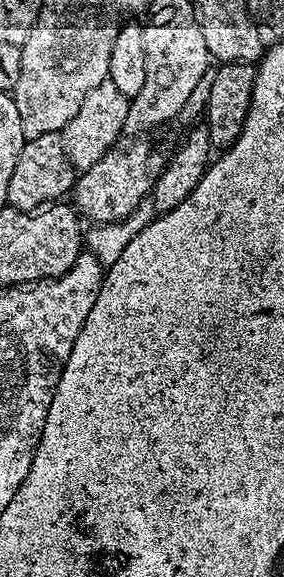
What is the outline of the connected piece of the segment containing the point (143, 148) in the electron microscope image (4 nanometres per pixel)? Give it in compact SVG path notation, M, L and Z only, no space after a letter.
M133 141L130 147L110 149L99 161L95 161L95 165L91 165L91 169L76 176L71 199L84 218L86 215L93 219L89 221L94 224L114 223L131 214L141 200L152 192L166 166L166 160L161 159L159 152L153 151L151 144L141 142L145 141Z

